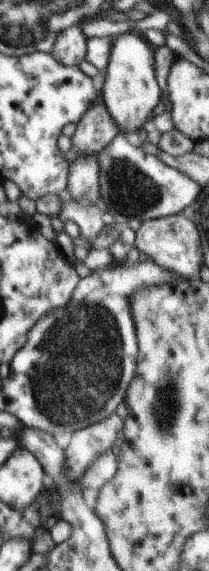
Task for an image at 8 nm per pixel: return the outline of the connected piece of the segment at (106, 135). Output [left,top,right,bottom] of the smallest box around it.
[66,91,120,159]

